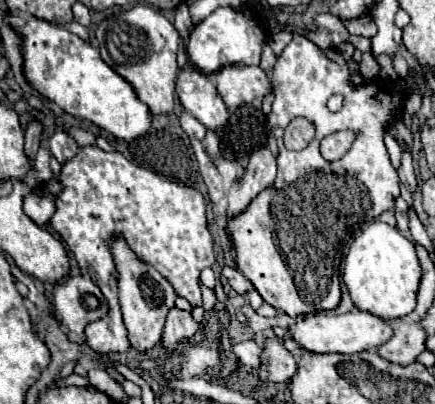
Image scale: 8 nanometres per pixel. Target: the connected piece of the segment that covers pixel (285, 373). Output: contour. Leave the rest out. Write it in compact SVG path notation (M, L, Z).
M272 336L266 338L266 344L262 348L258 376L262 382L288 382L296 372L296 360L294 356L284 348L280 338Z

